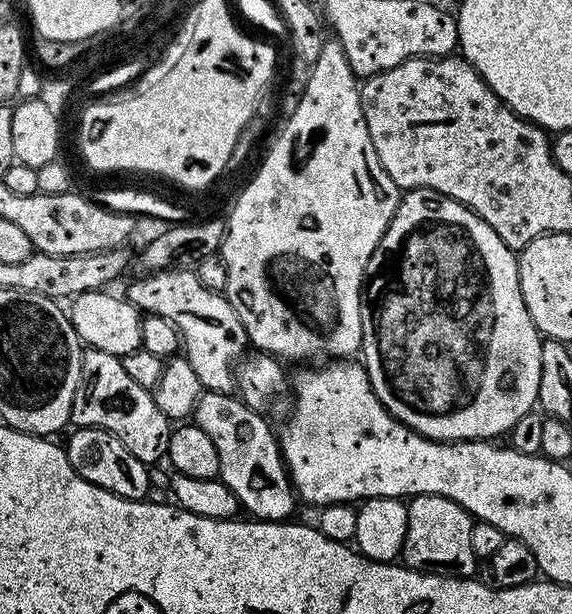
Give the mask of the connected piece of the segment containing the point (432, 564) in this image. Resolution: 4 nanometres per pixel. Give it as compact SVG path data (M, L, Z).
M416 496L407 503L408 534L404 538L401 563L408 568L470 578L475 575L472 526L476 522L459 504L443 496Z

